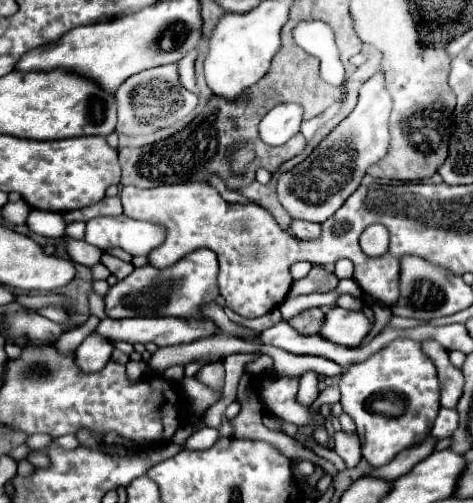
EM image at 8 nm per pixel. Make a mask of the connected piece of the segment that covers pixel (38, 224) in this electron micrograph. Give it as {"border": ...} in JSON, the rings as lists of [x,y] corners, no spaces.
{"border":[[[32,209],[26,224],[30,231],[48,238],[60,238],[65,235],[65,219],[57,212]]]}

